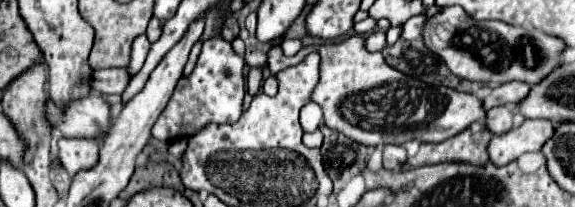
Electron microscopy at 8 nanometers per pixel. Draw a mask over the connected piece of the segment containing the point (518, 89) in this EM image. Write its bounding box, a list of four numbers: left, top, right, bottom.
[482,81,530,111]

